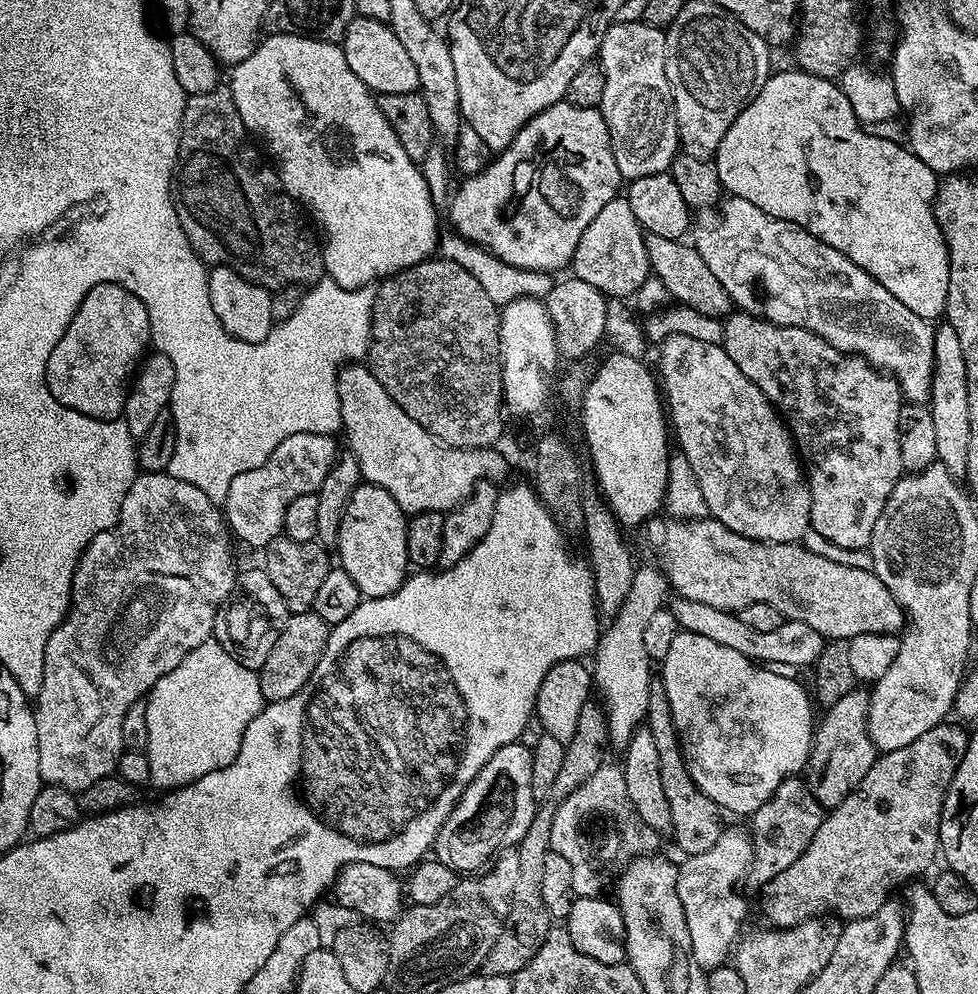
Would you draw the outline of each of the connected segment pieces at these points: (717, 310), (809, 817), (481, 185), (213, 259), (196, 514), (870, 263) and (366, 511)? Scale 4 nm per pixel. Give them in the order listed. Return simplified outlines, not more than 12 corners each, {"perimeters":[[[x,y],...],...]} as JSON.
{"perimeters":[[[645,235],[651,273],[673,301],[724,318],[732,295],[695,246]],[[799,775],[751,813],[747,883],[794,866],[825,815]],[[599,108],[542,110],[447,205],[551,274],[622,188]],[[188,96],[174,214],[205,265],[314,285],[321,245],[234,106]],[[137,475],[34,697],[38,770],[116,772],[122,717],[213,635],[223,511]],[[773,71],[714,154],[725,193],[936,322],[932,174],[839,83]],[[361,482],[342,518],[339,567],[369,600],[410,572],[406,514]]]}

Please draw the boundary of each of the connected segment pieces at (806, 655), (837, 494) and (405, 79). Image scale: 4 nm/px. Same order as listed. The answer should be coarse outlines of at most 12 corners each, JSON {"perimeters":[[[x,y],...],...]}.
{"perimeters":[[[673,599],[681,629],[766,666],[815,665],[825,637],[785,618],[759,632],[739,615]],[[733,311],[722,346],[780,413],[810,528],[854,551],[904,472],[898,382]],[[356,16],[342,41],[373,94],[410,94],[418,71],[387,23]]]}

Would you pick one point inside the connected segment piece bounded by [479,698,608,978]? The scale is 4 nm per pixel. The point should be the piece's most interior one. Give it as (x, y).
(526, 926)

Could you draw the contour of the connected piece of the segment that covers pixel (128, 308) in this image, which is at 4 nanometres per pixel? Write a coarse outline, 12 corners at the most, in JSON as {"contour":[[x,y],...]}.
{"contour":[[94,286],[50,350],[62,406],[123,417],[149,347],[146,306]]}

